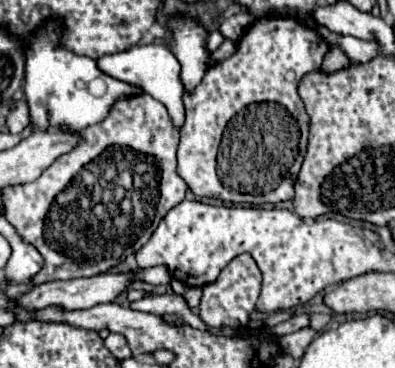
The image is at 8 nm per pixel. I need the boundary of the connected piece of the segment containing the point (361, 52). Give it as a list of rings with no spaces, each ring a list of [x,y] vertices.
[[[324,35],[324,39],[332,45],[332,43],[340,43],[342,51],[350,57],[352,63],[360,63],[360,61],[370,61],[372,57],[376,57],[378,43],[374,41],[362,41],[356,37],[344,37],[344,35]]]

